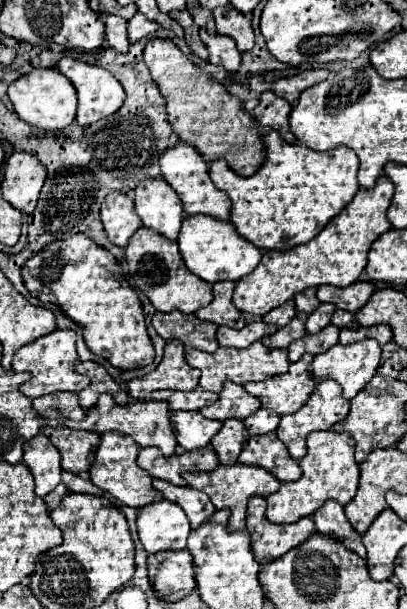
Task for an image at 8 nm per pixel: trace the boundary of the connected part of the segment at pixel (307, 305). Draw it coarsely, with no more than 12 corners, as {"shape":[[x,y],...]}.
{"shape":[[314,287],[294,297],[296,309],[304,313],[320,305]]}

